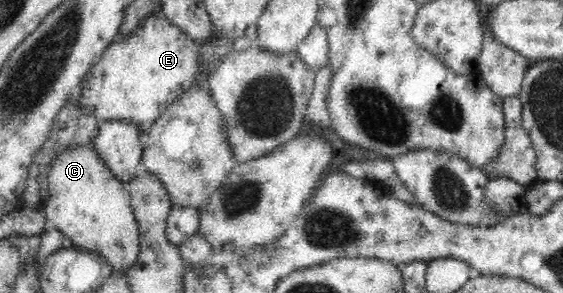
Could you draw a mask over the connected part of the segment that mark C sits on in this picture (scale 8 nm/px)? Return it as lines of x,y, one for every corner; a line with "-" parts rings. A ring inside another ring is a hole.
91,145
59,150
47,180
49,198
43,209
49,226
69,236
73,246
98,254
111,265
112,275
125,272
140,251
139,225
129,191
111,174
100,154

